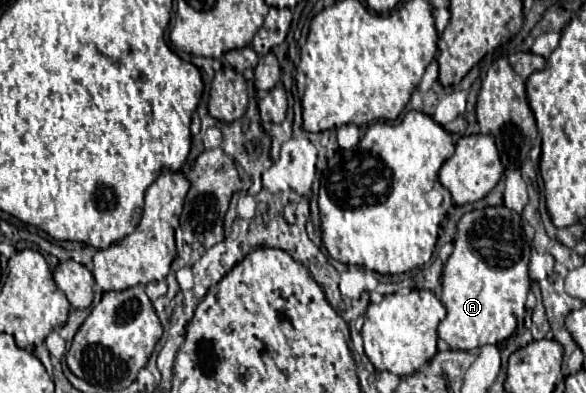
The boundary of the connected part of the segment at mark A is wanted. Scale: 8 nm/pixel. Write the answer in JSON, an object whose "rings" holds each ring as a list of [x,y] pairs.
{"rings":[[[504,205],[484,207],[468,211],[460,217],[456,225],[454,249],[448,257],[442,273],[442,305],[446,307],[444,321],[438,323],[438,337],[444,339],[450,349],[472,351],[488,343],[506,341],[516,329],[516,305],[526,303],[526,295],[530,289],[528,277],[528,261],[530,261],[530,245],[522,231],[522,217],[516,211],[506,209]]]}

